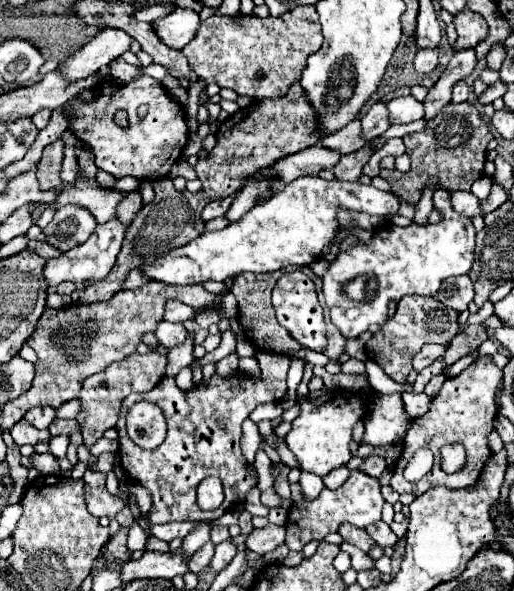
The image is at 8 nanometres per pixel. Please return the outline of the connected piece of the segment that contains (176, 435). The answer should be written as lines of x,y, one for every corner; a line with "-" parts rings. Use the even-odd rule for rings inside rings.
255,352
255,358
261,368
261,378
251,378
243,372
235,372
227,378
213,374
209,382
193,384
191,390
181,390
175,384
175,378
163,378
157,388
144,394
133,393
121,404
121,414
117,422
119,432
119,462
129,474
131,480
137,480
153,494
153,506
149,510
149,518
155,524
165,524
173,520
217,520
227,510
239,506
247,492
257,484
257,478
253,478
247,472
247,460
241,454
239,440
241,440
241,424
249,416
249,412
257,404
265,402
277,402
287,394
287,372
291,366
289,356
277,356
271,352
-
147,401
157,404
167,420
167,438
165,442
155,450
143,450
137,448
127,432
125,432
125,414
127,408
133,406
133,402
-
217,476
223,482
225,488
225,500
217,510
201,510
197,506
195,494
197,486
203,478

